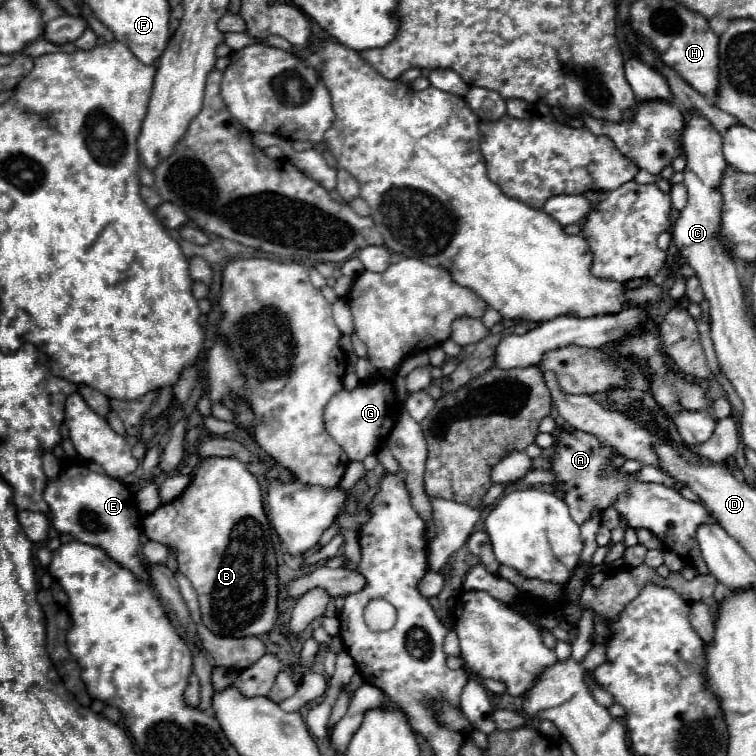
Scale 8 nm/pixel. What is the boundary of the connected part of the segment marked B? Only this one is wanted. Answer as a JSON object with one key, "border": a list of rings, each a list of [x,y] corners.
{"border":[[[207,458],[179,498],[143,518],[143,532],[149,540],[175,548],[179,572],[183,572],[197,590],[201,620],[215,636],[245,638],[269,634],[275,628],[279,594],[277,558],[271,546],[271,528],[263,510],[261,486],[243,462],[237,458]]]}

